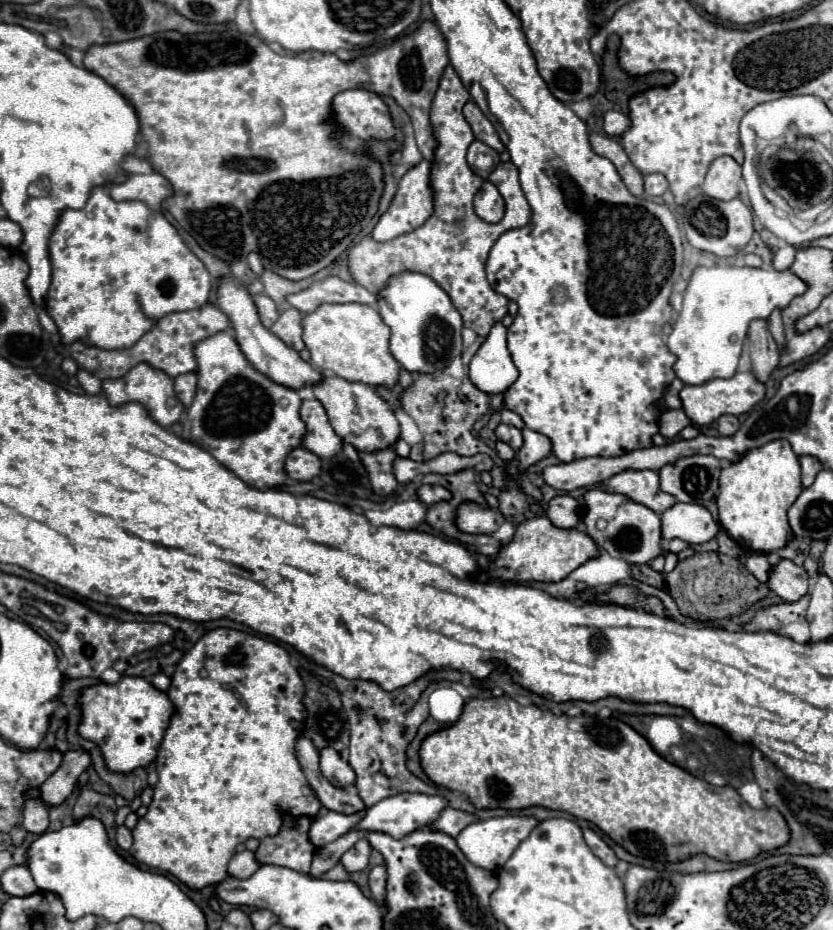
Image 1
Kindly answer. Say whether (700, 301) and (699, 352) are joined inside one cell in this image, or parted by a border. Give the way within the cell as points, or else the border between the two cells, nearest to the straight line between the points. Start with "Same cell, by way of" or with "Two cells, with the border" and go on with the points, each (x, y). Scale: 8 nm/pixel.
Same cell, by way of (710, 329)

